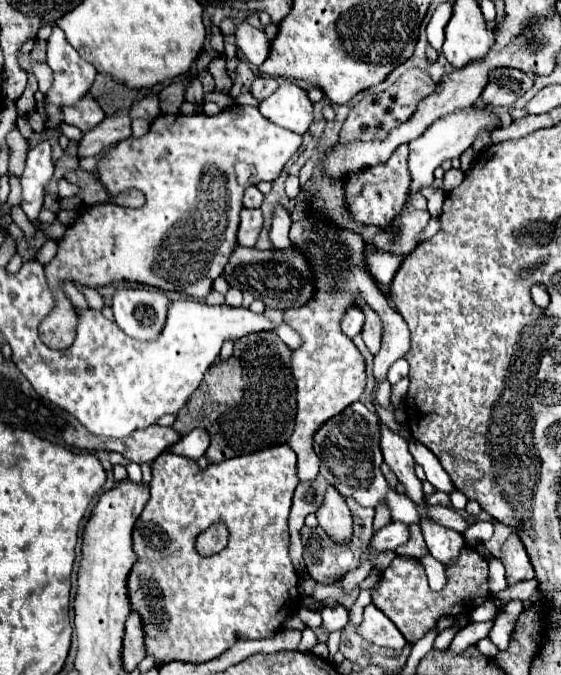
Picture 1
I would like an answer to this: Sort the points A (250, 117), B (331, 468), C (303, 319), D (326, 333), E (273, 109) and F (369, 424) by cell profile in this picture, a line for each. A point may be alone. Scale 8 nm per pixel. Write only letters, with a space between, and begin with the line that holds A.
A
B F
C D
E

